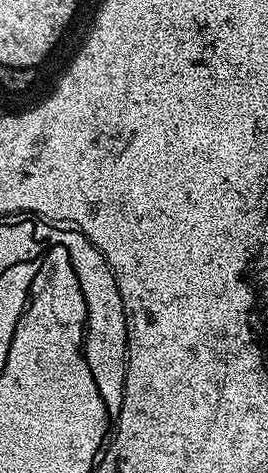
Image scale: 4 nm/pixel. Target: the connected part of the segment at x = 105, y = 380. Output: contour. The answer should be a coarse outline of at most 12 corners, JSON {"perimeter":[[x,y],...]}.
{"perimeter":[[83,291],[79,359],[103,407],[123,397],[127,318],[121,293]]}

